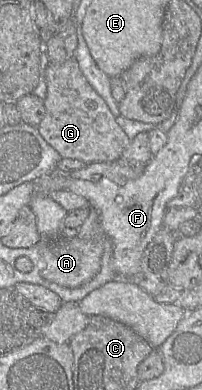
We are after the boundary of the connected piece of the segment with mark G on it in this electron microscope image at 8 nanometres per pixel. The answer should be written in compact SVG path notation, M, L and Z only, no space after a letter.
M73 57L62 64L49 63L45 71L47 84L44 99L45 116L36 126L45 141L52 146L62 158L77 159L86 164L111 162L118 160L131 140L116 122L103 98L89 84L80 70L77 60Z

